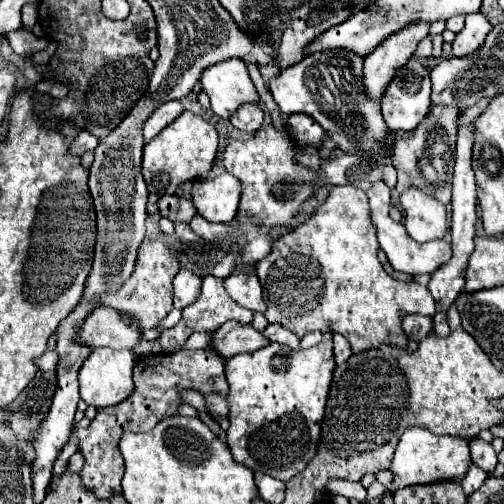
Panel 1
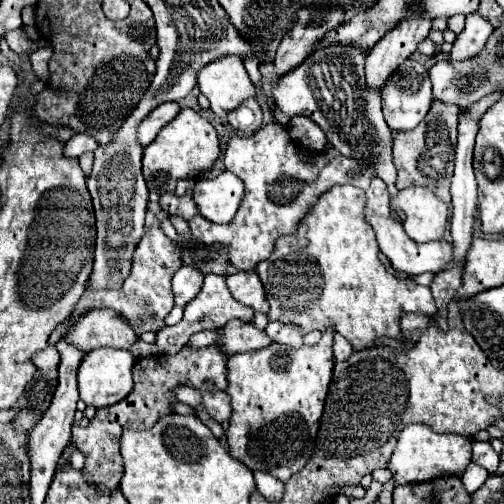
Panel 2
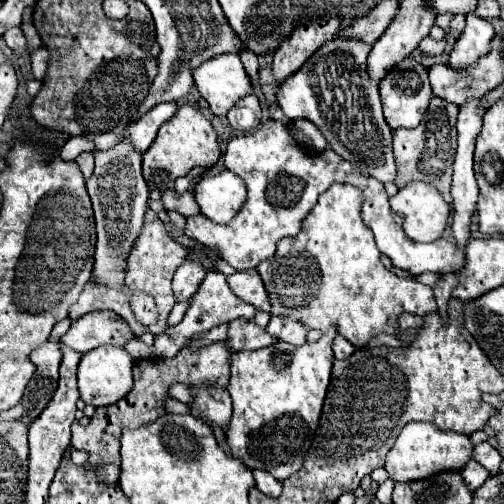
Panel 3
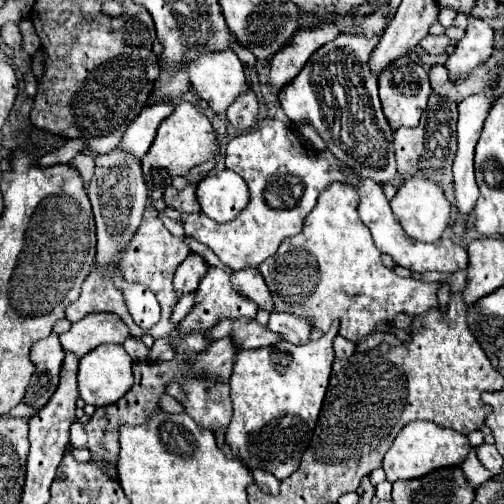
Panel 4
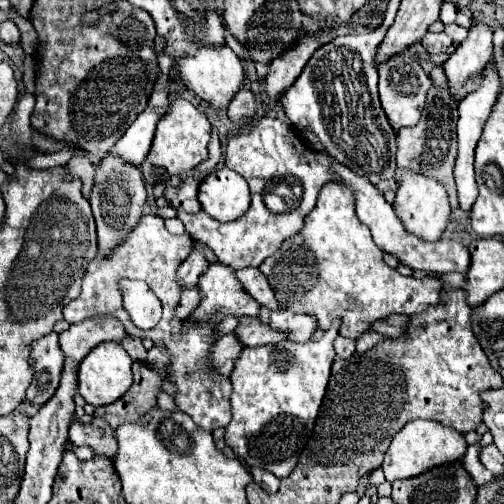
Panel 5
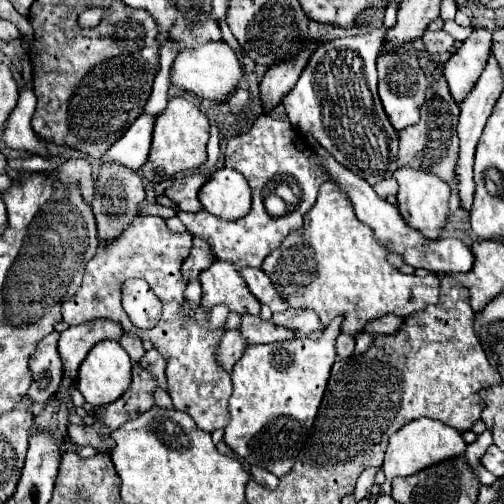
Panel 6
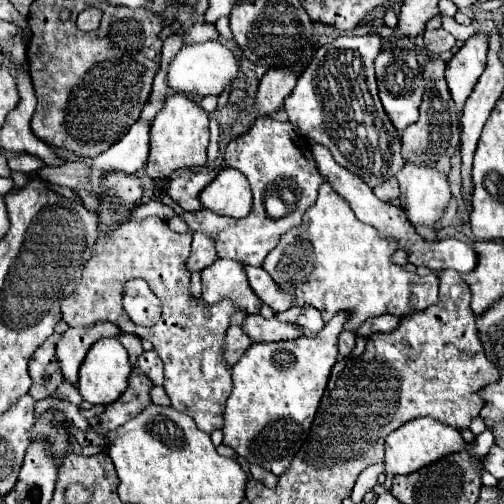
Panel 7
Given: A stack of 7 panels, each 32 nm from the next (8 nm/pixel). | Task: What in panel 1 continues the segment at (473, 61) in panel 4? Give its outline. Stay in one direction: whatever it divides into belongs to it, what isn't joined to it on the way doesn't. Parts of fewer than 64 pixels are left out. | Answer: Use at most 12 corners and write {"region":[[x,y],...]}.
{"region":[[480,12],[468,14],[452,42],[452,56],[476,52],[492,24]]}

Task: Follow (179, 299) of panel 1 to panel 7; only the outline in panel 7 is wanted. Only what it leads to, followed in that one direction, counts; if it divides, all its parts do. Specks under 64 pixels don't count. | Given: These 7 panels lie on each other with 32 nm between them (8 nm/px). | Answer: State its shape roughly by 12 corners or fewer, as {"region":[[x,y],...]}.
{"region":[[194,232],[188,270],[198,272],[216,260],[210,236]]}

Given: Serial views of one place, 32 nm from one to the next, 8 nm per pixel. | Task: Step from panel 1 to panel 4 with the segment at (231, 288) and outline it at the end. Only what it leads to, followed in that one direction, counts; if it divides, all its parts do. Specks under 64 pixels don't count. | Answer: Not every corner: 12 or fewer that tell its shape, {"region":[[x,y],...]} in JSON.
{"region":[[256,268],[234,272],[232,286],[260,310],[274,310]]}

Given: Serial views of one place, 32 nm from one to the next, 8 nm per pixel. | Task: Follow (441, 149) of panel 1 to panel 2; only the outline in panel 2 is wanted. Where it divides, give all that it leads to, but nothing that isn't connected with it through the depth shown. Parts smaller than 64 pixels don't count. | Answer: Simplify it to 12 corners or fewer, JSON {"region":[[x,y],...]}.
{"region":[[432,102],[394,134],[398,190],[424,184],[450,202],[458,114]]}

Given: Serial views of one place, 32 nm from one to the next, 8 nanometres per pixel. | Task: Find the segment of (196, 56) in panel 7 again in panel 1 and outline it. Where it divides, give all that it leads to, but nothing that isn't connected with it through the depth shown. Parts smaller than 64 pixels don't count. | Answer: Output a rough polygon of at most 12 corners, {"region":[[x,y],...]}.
{"region":[[238,58],[204,70],[200,82],[212,112],[230,118],[260,102]]}

